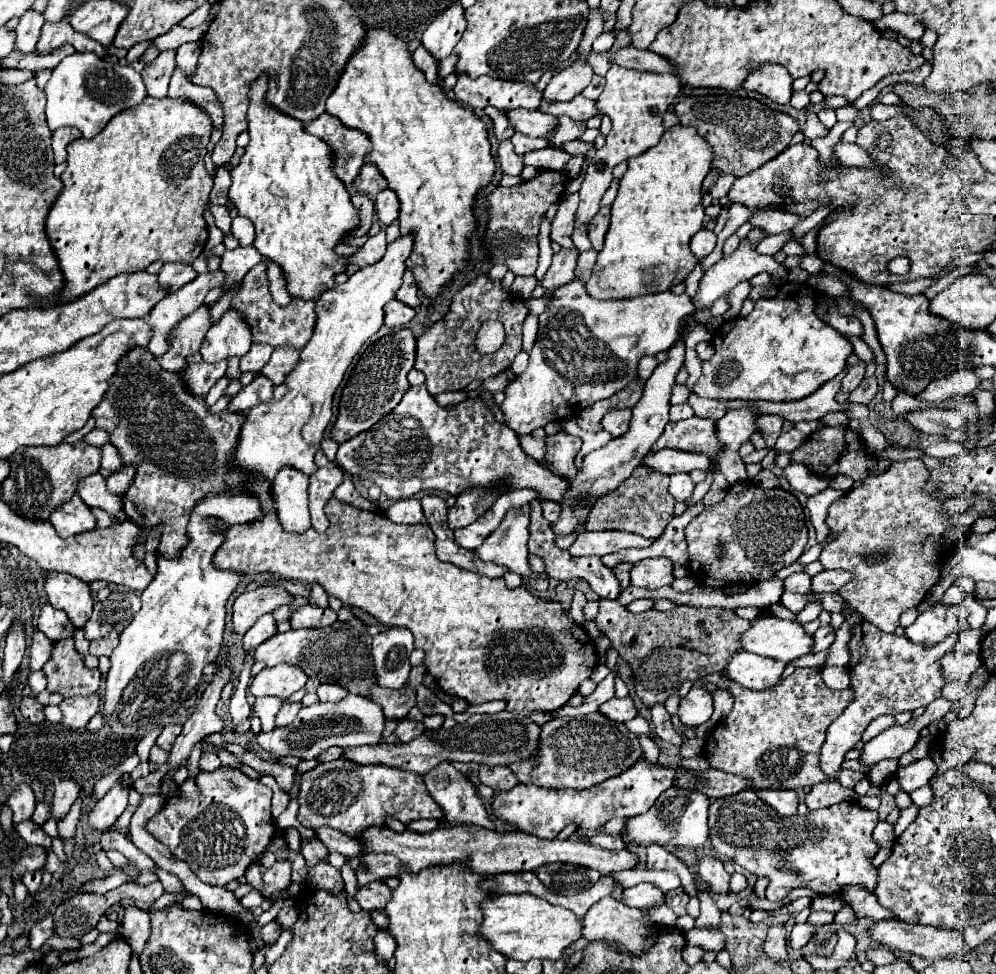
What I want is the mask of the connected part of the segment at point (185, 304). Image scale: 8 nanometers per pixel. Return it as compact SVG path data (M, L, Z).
M222 270L216 272L216 276L208 276L206 272L198 274L184 288L176 290L174 294L168 294L152 308L148 324L152 326L154 336L148 344L148 352L154 358L160 358L164 356L164 352L168 352L172 342L172 330L180 324L180 320L184 320L204 304L204 296L208 294L208 290L220 288L222 282L224 282Z

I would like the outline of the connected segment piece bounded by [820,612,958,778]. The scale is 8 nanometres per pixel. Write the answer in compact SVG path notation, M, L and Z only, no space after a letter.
M858 612L850 614L852 622L852 640L848 642L850 650L850 688L856 692L856 700L844 710L842 716L834 720L828 728L828 736L820 754L820 766L826 776L836 776L844 754L854 748L854 744L862 738L868 724L884 714L900 714L906 710L916 710L920 706L928 706L932 700L940 698L940 690L946 684L940 672L940 658L954 650L958 642L958 634L944 638L940 644L932 648L924 648L922 644L912 644L906 636L880 632L874 624L862 620Z

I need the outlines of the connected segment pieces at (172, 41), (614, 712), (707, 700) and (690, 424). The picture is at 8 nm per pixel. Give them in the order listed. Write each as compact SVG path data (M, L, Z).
M220 2L213 4L210 9L208 20L204 22L204 24L200 24L198 28L194 28L194 30L186 30L186 28L176 26L176 28L172 28L170 32L166 32L164 36L156 38L156 40L152 42L152 46L158 48L158 50L168 50L168 48L180 48L182 44L192 42L192 40L200 40L200 38L206 34L208 26L210 26L211 22L217 16L219 7Z
M630 696L628 698L612 698L612 700L604 702L598 712L608 716L614 722L628 722L638 714L634 702L630 700Z
M700 682L694 684L694 688L680 700L678 706L678 718L688 726L700 726L710 720L712 716L712 694L708 694Z
M692 416L688 420L670 422L652 450L656 452L656 448L702 452L702 454L714 458L720 452L722 444L716 438L716 422L714 420Z

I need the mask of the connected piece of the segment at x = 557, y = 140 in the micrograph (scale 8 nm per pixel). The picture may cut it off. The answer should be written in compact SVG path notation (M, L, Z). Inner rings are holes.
M560 116L558 120L560 120L560 126L556 128L556 132L552 132L552 138L550 138L550 146L554 148L560 148L564 142L576 140L586 130L584 122L576 122L568 116Z

